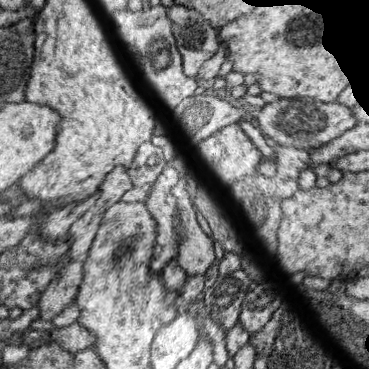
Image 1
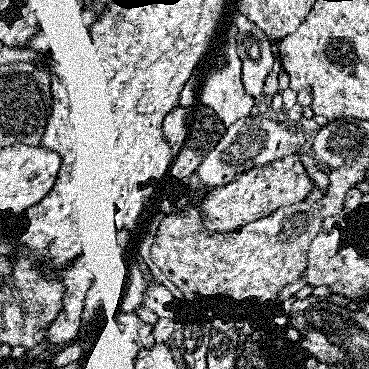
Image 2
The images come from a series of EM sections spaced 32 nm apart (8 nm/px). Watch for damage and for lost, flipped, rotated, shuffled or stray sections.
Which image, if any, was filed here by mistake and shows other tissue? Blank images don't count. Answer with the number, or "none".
none

